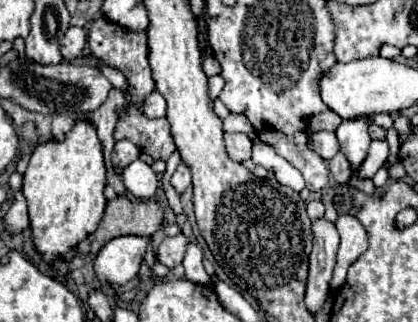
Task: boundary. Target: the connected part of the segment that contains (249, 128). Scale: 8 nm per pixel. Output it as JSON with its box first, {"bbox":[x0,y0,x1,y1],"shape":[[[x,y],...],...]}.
{"bbox":[223,113,255,137],"shape":[[[231,113],[223,123],[225,123],[225,131],[227,133],[241,131],[241,133],[249,133],[249,137],[255,135],[255,129],[253,129],[253,125],[249,125],[249,121],[247,121],[245,115],[233,115]]]}

